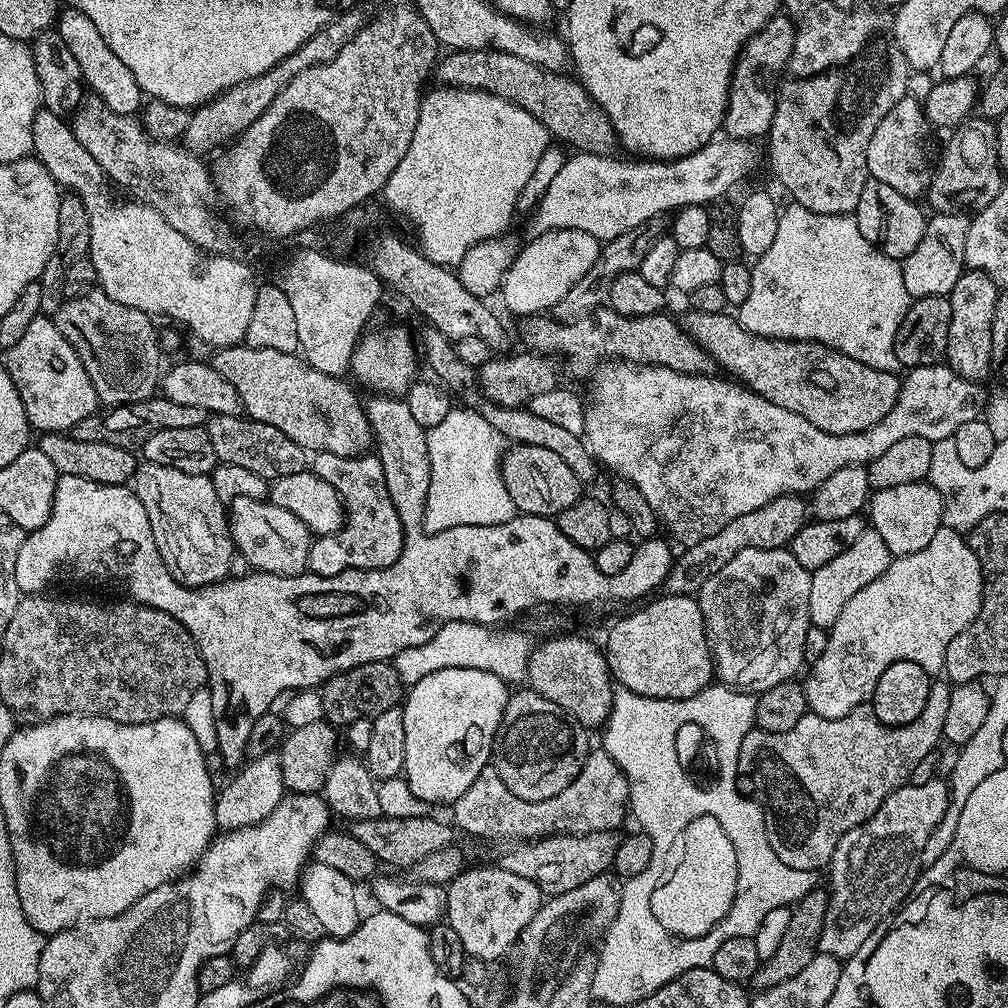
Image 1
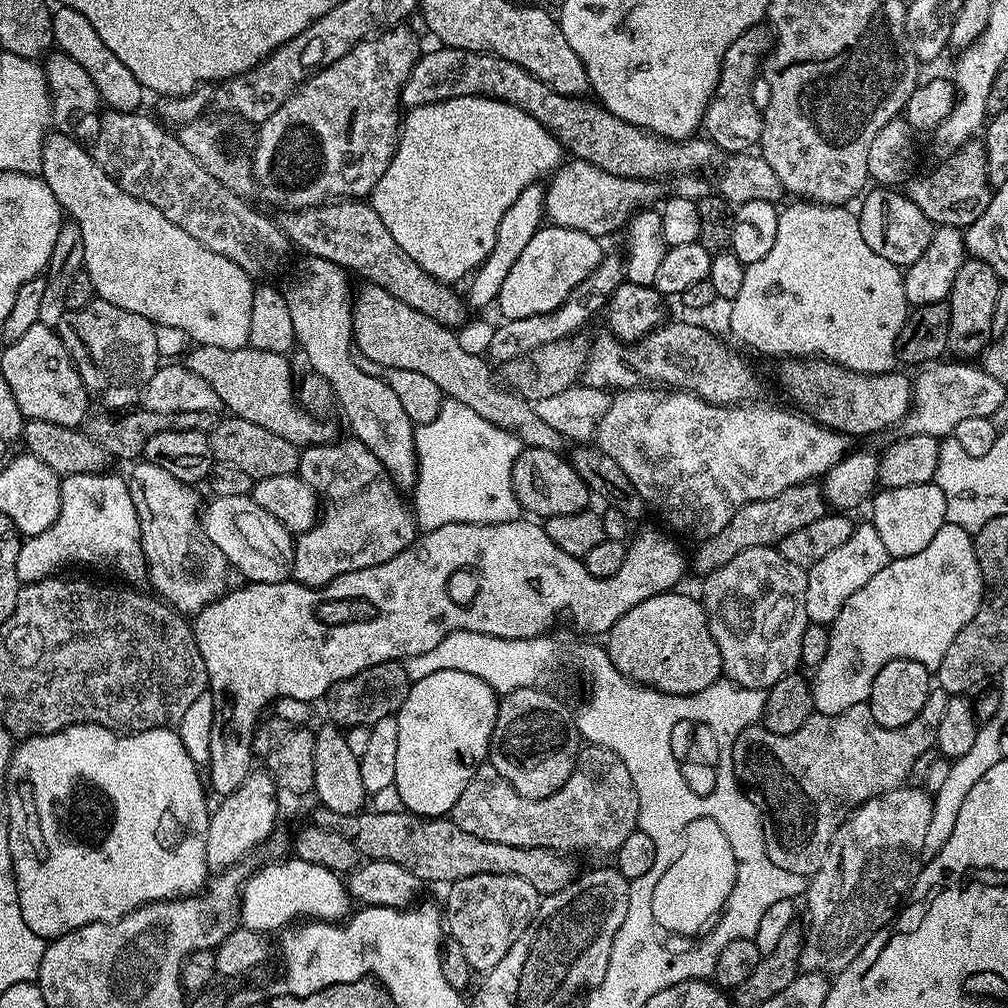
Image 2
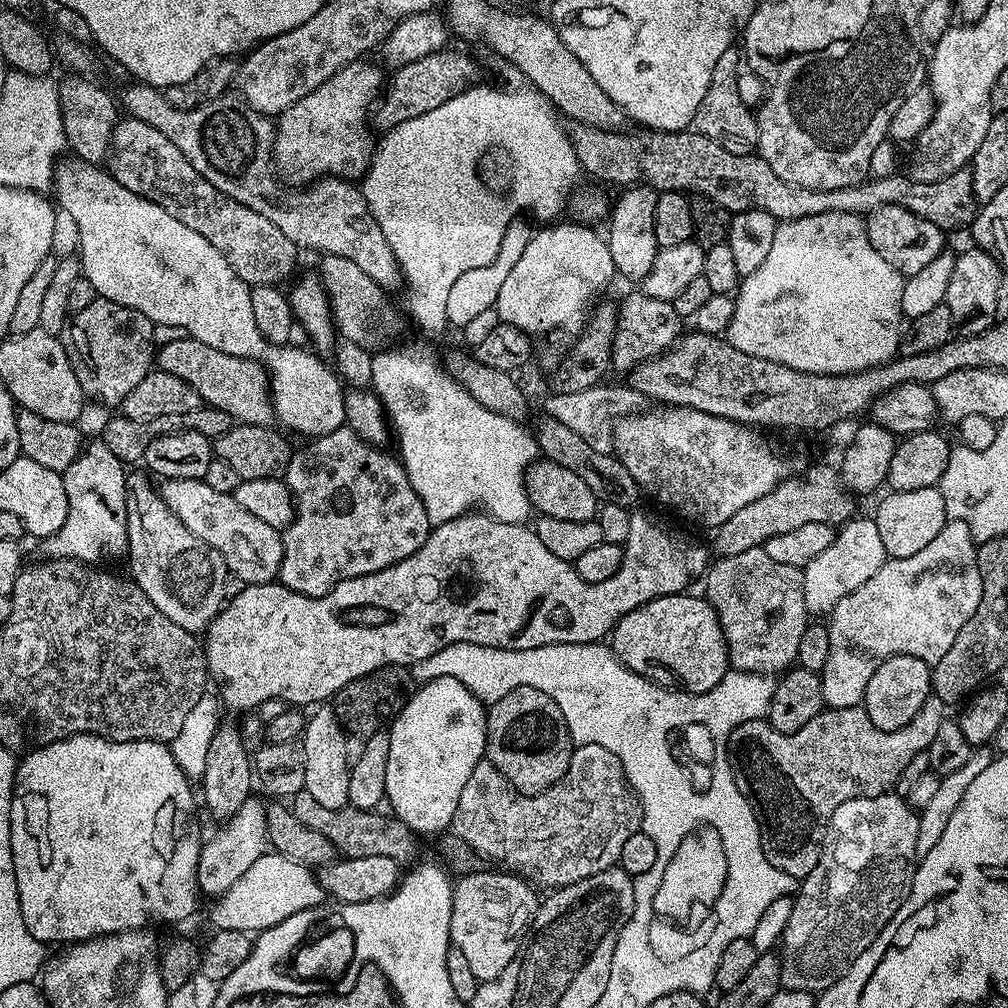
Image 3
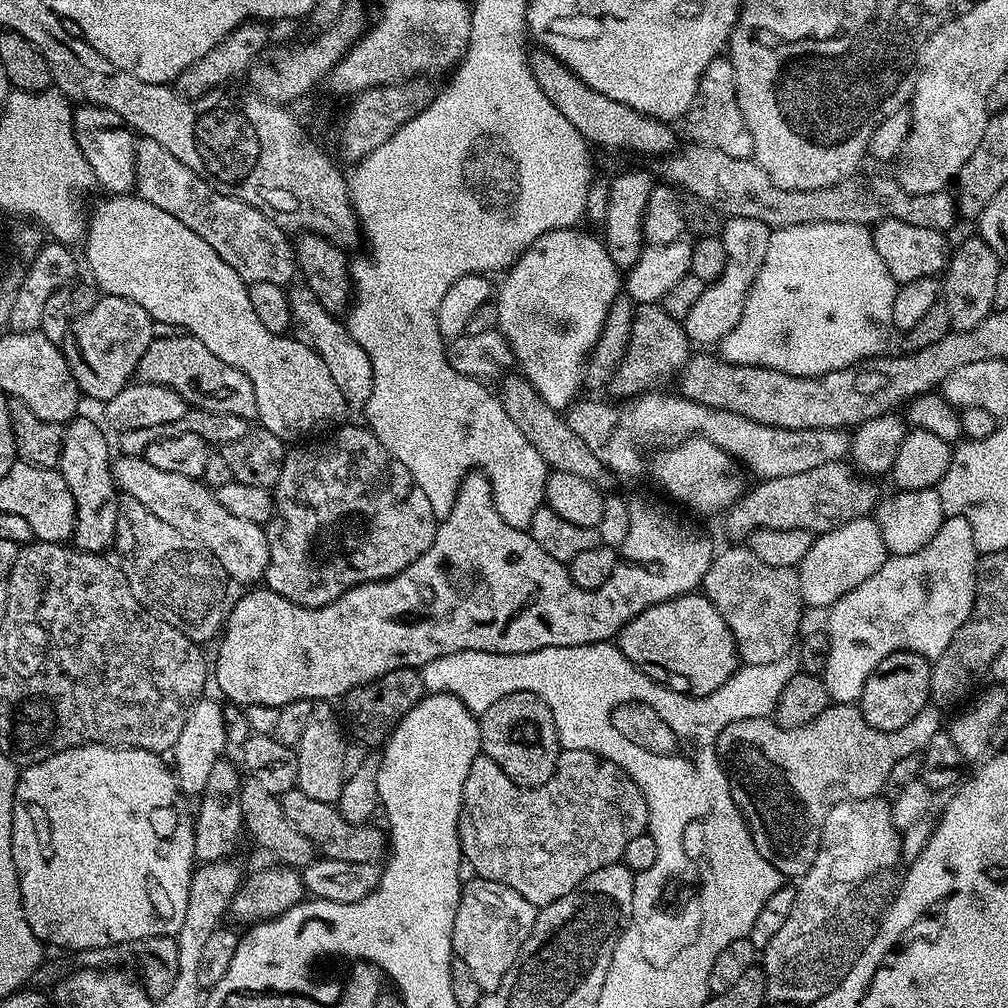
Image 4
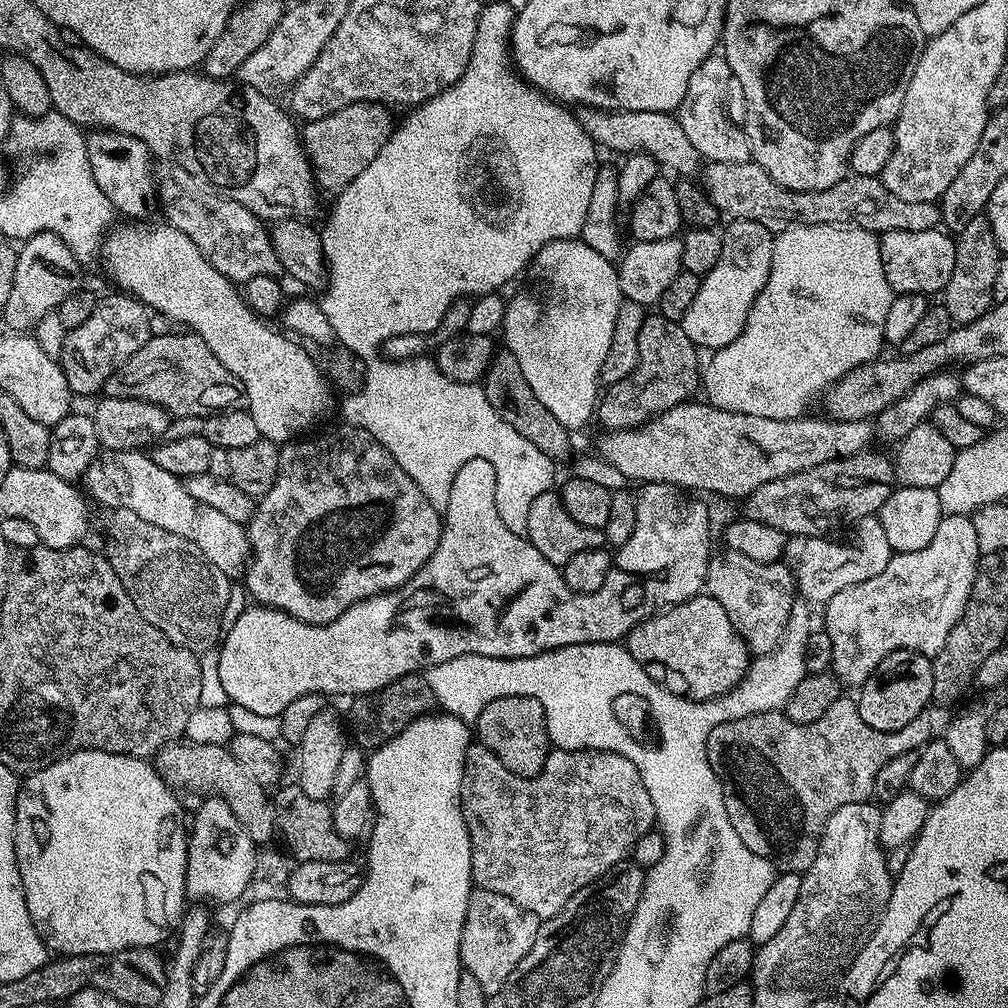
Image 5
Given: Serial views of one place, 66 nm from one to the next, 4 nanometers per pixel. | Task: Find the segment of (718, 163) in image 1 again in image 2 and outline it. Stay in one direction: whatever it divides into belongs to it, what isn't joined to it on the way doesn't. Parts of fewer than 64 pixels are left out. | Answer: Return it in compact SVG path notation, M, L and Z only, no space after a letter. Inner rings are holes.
M572 158L561 163L547 181L544 211L555 227L582 230L591 236L605 238L604 236L618 231L619 228L621 231L637 212L655 205L652 203L661 199L660 187L659 183L651 180L635 180L606 174L606 170L598 170L598 166L590 162Z

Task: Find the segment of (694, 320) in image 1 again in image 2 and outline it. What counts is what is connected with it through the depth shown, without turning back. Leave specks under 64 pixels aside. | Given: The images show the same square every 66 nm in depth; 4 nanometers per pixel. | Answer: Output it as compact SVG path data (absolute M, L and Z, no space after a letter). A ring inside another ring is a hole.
M784 358L780 364L780 384L788 388L788 392L801 404L799 407L823 428L831 428L845 437L872 436L875 432L884 432L888 427L899 425L908 408L912 405L913 377L903 376L900 370L879 372L872 376L869 372L855 372L844 368L841 364L833 364L831 360L819 358Z

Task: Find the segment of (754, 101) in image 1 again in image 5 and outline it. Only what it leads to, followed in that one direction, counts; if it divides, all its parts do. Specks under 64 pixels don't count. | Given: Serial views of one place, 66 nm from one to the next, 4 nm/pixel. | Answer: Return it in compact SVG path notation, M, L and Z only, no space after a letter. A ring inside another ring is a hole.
M722 54L707 56L690 74L690 86L686 86L686 98L682 98L678 109L678 119L686 138L690 138L694 150L705 161L749 162L752 147L743 127L728 117L728 87L733 87L732 71Z

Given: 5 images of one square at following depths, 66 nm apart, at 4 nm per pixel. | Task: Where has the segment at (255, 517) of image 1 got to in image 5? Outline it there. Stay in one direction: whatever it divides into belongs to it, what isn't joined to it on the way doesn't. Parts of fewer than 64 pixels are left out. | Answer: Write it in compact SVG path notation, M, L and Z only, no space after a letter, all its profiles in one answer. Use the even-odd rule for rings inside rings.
M108 450L103 454L96 457L92 464L82 473L83 483L88 483L88 488L86 487L86 492L93 501L97 500L100 504L105 504L108 510L115 510L118 508L125 508L126 510L134 510L134 514L138 514L138 518L142 518L142 522L151 522L153 526L159 526L161 530L170 530L170 534L178 534L182 538L186 538L190 542L194 542L194 546L198 546L198 550L202 550L202 554L206 559L208 559L212 565L218 570L222 570L222 574L226 574L229 578L240 578L243 577L247 567L248 561L250 559L250 549L248 546L248 533L246 531L245 525L234 522L233 519L226 518L221 511L214 510L211 506L206 506L203 502L198 502L197 498L194 498L185 488L182 483L181 477L170 474L166 470L158 470L157 464L152 461L151 455L145 454L144 456L140 453L140 450Z

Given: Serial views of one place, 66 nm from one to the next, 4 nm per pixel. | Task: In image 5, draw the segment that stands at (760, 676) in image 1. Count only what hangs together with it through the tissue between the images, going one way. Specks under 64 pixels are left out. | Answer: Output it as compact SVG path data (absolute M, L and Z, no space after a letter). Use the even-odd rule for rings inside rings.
M727 550L717 551L709 559L706 592L726 610L726 618L730 618L734 630L742 634L749 653L756 656L764 656L778 647L790 610L798 603L796 578L789 565L787 568L784 562L754 562L754 558L746 558L746 554Z

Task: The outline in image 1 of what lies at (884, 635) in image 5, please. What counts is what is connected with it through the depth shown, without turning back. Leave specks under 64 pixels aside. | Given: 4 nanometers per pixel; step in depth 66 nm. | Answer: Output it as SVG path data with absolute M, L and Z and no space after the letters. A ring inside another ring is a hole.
M942 526L938 530L938 534L934 534L934 538L930 538L930 546L926 546L914 554L893 558L890 566L886 566L886 570L882 570L882 574L878 574L878 578L874 578L874 582L870 582L867 586L862 586L862 590L858 590L858 594L854 594L854 598L850 598L850 602L846 602L846 610L842 610L842 614L838 614L838 622L834 622L834 626L828 629L826 651L822 653L822 658L818 658L816 664L807 669L808 677L803 677L802 680L809 713L822 718L842 718L846 714L850 714L850 710L854 710L859 704L869 703L874 694L874 686L878 686L878 678L882 678L886 666L894 666L894 662L902 662L903 660L906 662L918 662L918 666L922 666L922 670L926 670L929 674L943 673L944 663L946 662L946 646L950 646L950 642L954 638L958 638L958 634L962 634L962 630L966 630L966 626L970 626L970 622L974 622L983 597L984 579L982 578L982 570L980 569L978 558L968 544L967 539L961 533L953 530L953 528Z

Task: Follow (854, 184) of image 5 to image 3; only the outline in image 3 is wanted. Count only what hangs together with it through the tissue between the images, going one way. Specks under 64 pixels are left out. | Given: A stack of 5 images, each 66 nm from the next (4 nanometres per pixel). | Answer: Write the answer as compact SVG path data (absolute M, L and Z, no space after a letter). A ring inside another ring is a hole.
M573 123L568 137L574 146L581 169L593 176L593 181L619 186L647 184L662 192L683 192L705 196L730 213L762 210L777 220L810 218L814 214L845 212L863 217L887 204L897 204L906 210L934 222L934 226L951 230L967 229L976 218L978 205L972 173L961 170L938 182L922 184L911 175L893 174L888 177L868 178L862 184L842 190L810 190L782 182L774 170L758 154L743 156L730 154L714 138L706 138L695 130L609 130L589 124Z

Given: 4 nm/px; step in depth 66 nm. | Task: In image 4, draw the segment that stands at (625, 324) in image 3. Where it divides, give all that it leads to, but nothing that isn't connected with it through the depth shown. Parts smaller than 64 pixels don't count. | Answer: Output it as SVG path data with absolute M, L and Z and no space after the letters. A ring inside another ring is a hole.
M659 303L641 304L636 308L630 342L618 370L606 385L606 392L612 398L635 398L651 392L657 387L659 380L668 380L677 375L688 363L690 341L681 321L670 318ZM689 348L689 349L688 349ZM612 395L612 396L611 396Z

